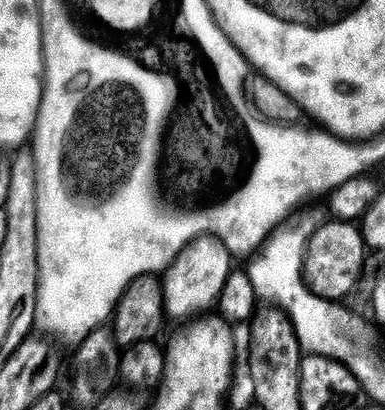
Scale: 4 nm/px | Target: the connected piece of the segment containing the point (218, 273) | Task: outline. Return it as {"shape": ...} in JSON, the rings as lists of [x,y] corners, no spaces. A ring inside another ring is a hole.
{"shape":[[[207,235],[193,241],[165,272],[163,285],[167,316],[178,321],[185,320],[186,309],[178,309],[178,305],[194,305],[195,315],[207,312],[207,308],[222,296],[225,283],[234,271],[232,260],[234,257],[230,249],[218,237]]]}

